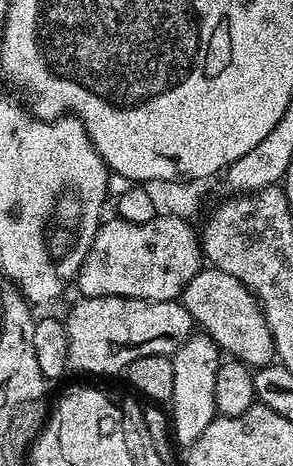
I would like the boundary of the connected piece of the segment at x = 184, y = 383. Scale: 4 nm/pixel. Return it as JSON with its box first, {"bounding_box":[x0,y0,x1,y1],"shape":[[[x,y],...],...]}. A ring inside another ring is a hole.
{"bounding_box":[168,334,220,446],"shape":[[[205,334],[191,335],[173,354],[172,398],[168,411],[174,419],[174,436],[183,446],[194,444],[208,430],[218,411],[216,406],[216,374],[220,363],[220,349]]]}

